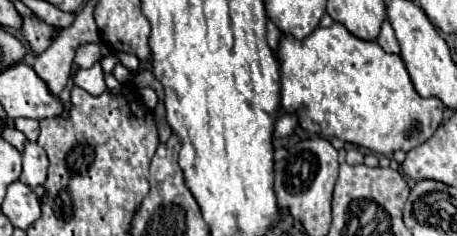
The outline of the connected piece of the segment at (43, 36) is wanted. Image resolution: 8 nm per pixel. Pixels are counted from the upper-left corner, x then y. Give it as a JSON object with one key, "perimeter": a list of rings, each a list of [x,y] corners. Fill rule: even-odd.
{"perimeter":[[[24,16],[22,34],[30,42],[34,54],[42,54],[50,46],[50,42],[58,36],[58,30],[40,22],[36,16]]]}

